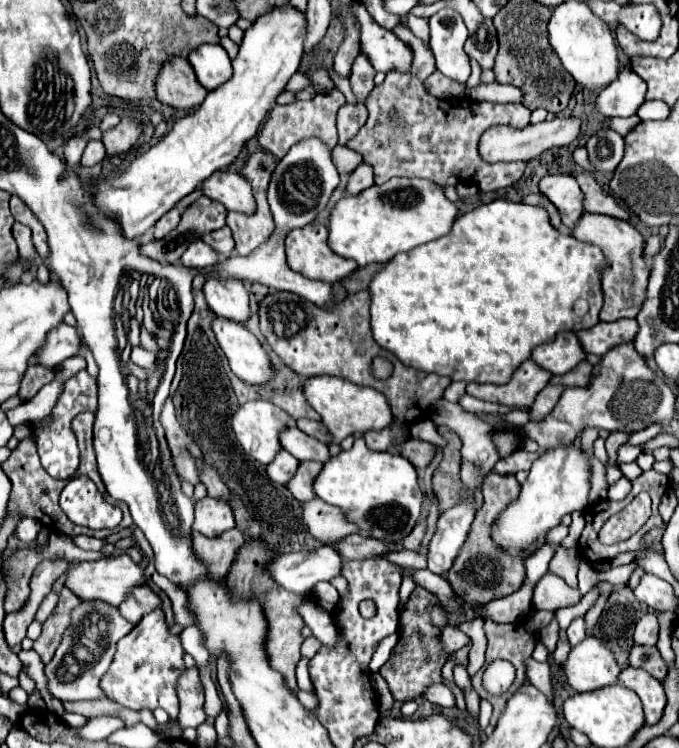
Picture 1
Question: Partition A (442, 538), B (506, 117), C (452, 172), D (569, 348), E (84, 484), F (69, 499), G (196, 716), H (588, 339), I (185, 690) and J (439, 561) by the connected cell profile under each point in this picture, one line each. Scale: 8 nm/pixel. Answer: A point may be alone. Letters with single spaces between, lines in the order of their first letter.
A J
B C
D
E F
G I
H

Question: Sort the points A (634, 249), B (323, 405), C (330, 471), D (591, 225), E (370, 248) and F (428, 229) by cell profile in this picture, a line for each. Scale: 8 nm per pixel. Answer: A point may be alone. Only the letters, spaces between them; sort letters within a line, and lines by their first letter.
A D
B
C
E F

